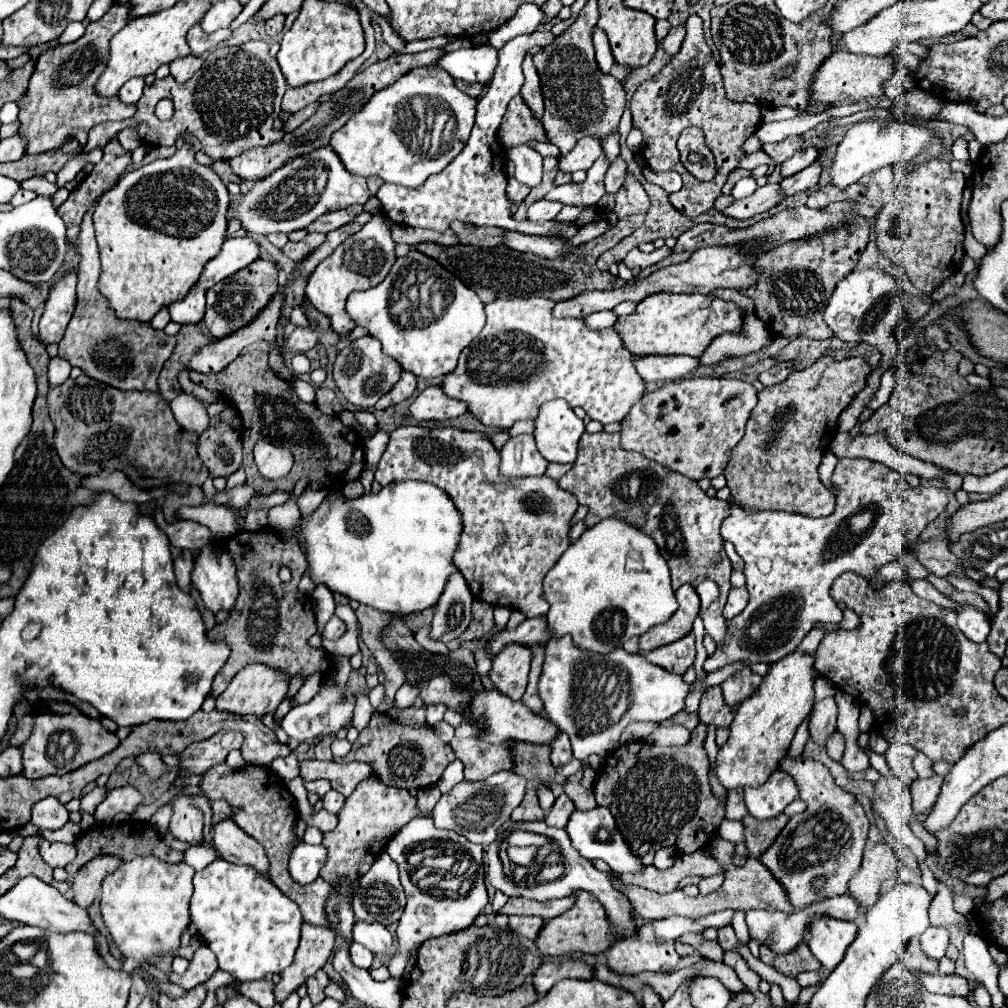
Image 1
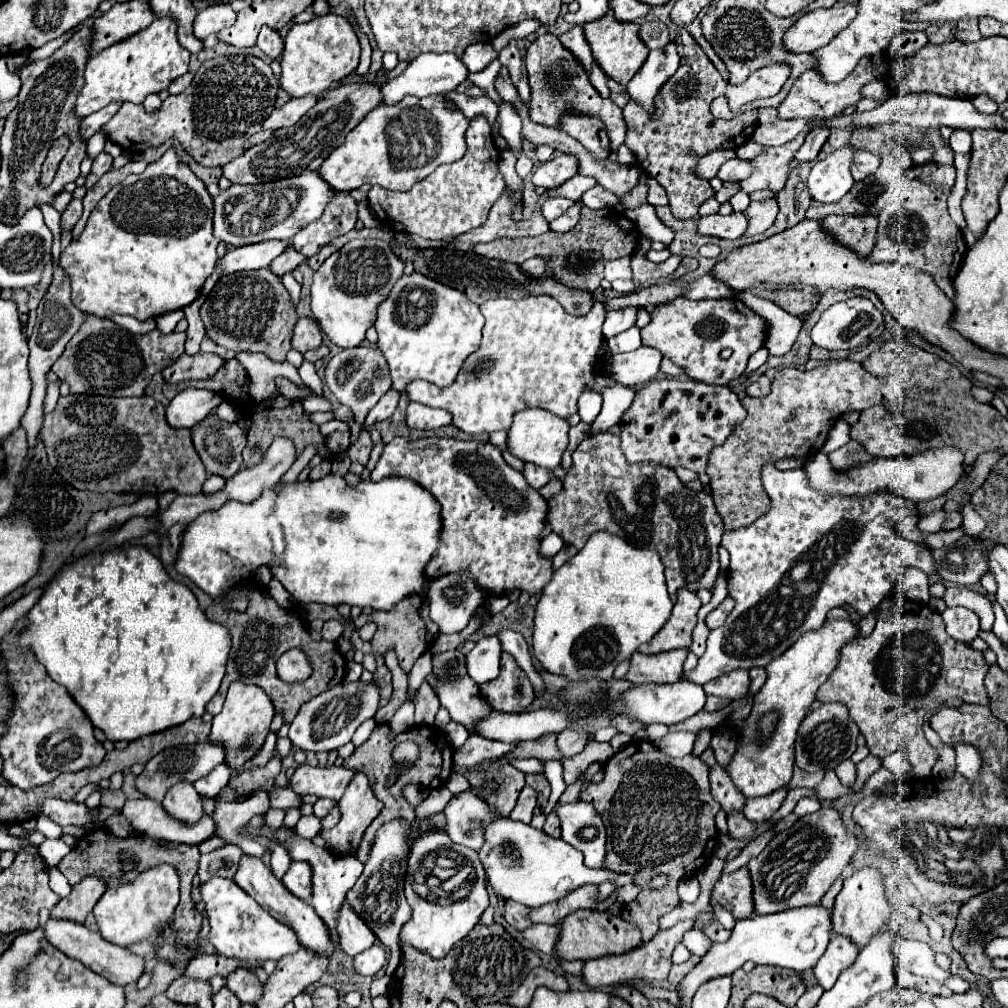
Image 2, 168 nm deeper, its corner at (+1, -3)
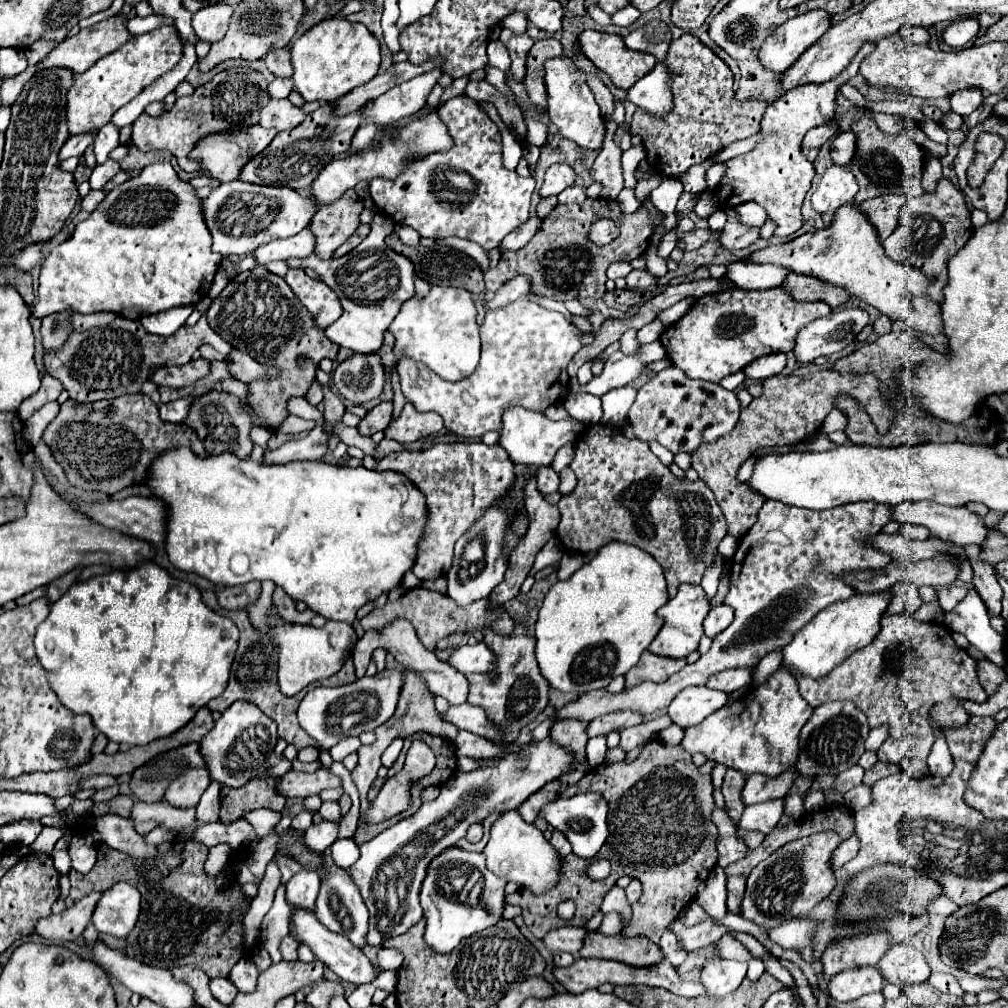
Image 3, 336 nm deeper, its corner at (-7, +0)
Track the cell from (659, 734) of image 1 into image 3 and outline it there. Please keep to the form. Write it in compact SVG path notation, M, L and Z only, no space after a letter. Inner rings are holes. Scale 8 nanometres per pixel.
M781 667L767 683L753 687L743 699L721 707L699 725L687 727L681 747L691 755L703 753L707 759L739 769L745 775L763 773L773 777L797 763L799 731L811 713L813 707L799 695L797 679Z

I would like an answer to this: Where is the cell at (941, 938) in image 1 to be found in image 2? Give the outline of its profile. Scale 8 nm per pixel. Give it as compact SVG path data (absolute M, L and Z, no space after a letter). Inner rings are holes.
M895 938L893 958L895 958L897 966L901 966L903 970L907 970L915 976L927 976L927 978L933 978L933 980L935 980L935 976L939 976L941 982L945 982L949 978L949 972L941 970L935 964L935 954L933 954L929 944L923 944L923 942L917 942L917 940Z

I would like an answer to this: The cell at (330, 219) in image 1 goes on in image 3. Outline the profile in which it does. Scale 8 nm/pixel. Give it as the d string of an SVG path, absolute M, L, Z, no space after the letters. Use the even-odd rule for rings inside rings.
M353 189L345 191L337 201L319 207L309 223L315 235L315 255L319 259L331 259L333 251L355 233L361 211L363 199Z

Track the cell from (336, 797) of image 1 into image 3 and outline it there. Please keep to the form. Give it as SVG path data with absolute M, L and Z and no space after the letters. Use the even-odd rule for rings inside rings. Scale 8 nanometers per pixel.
M325 801L319 809L321 817L323 819L329 819L329 821L339 821L341 819L341 811L339 811L339 805L335 801Z

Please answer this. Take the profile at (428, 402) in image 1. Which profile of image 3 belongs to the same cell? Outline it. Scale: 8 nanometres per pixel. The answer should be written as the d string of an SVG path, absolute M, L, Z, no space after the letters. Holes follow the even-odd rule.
M407 403L397 419L385 429L385 437L399 443L411 443L425 435L439 433L443 429L443 417L439 413L417 413L417 409Z

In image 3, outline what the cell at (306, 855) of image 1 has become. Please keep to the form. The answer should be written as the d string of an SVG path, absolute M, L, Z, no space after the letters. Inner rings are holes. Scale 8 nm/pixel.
M309 869L299 871L287 881L287 903L303 909L313 909L319 893L319 885L321 879L319 875L315 875L315 871Z

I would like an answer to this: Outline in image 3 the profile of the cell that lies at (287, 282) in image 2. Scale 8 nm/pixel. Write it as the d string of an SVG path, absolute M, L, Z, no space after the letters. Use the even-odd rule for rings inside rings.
M303 229L301 233L287 237L287 239L277 239L275 243L267 243L259 249L255 249L251 255L257 263L267 265L269 261L277 259L305 259L313 253L315 239L309 229Z

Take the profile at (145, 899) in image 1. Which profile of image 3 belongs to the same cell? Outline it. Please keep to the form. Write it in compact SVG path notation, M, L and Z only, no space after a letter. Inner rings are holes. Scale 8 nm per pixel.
M115 883L107 889L93 913L93 925L99 933L113 935L117 939L127 937L139 919L141 893L129 883Z

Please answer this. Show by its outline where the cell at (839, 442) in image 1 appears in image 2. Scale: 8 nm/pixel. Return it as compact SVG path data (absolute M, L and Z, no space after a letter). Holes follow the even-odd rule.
M849 440L845 446L841 446L841 448L837 448L837 450L833 450L831 454L829 454L829 460L831 460L831 464L837 468L849 468L849 466L859 466L859 464L863 464L863 462L869 462L873 456L871 454L867 454L865 452L865 448L859 444L859 442L855 442L855 440Z

